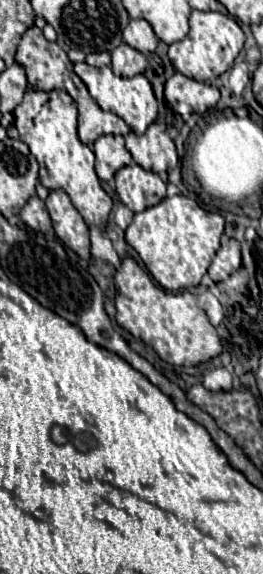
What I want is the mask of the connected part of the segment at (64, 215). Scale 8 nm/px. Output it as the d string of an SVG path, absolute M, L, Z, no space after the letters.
M52 191L46 199L46 207L52 217L54 231L64 241L64 245L68 245L78 257L90 259L88 227L72 205L70 197L64 191Z

